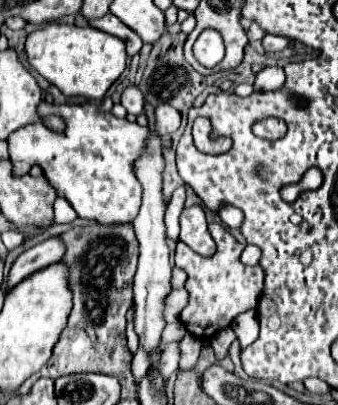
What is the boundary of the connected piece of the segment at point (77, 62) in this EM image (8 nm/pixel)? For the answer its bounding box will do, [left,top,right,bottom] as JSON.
[26,24,126,100]

